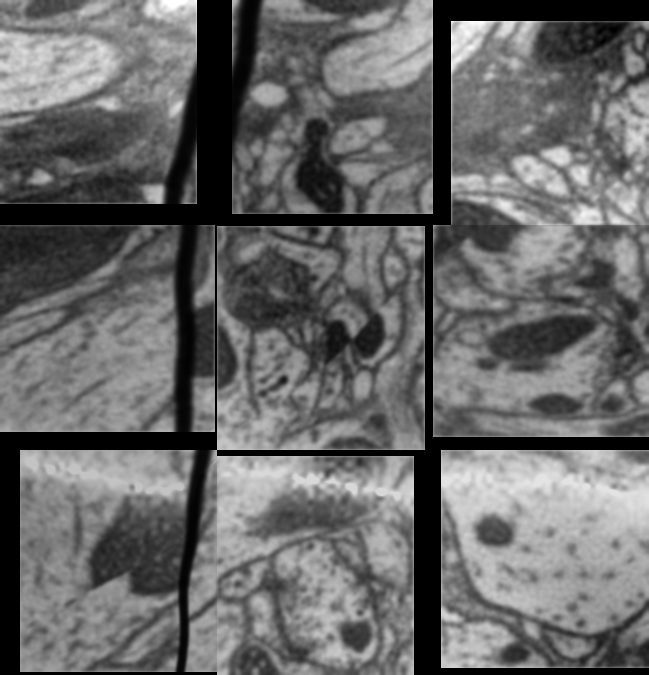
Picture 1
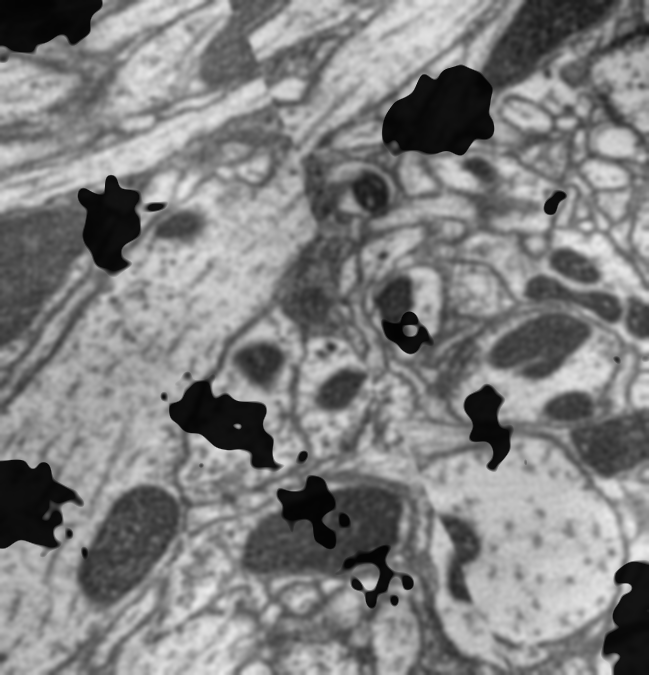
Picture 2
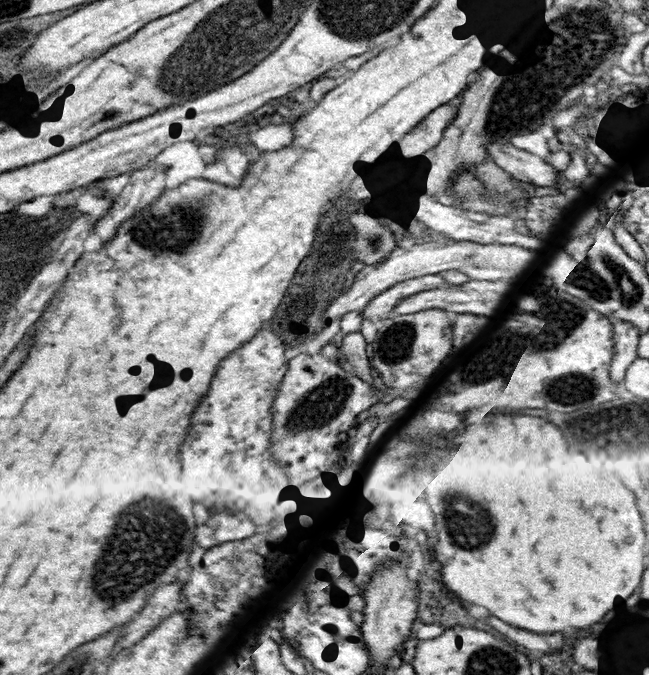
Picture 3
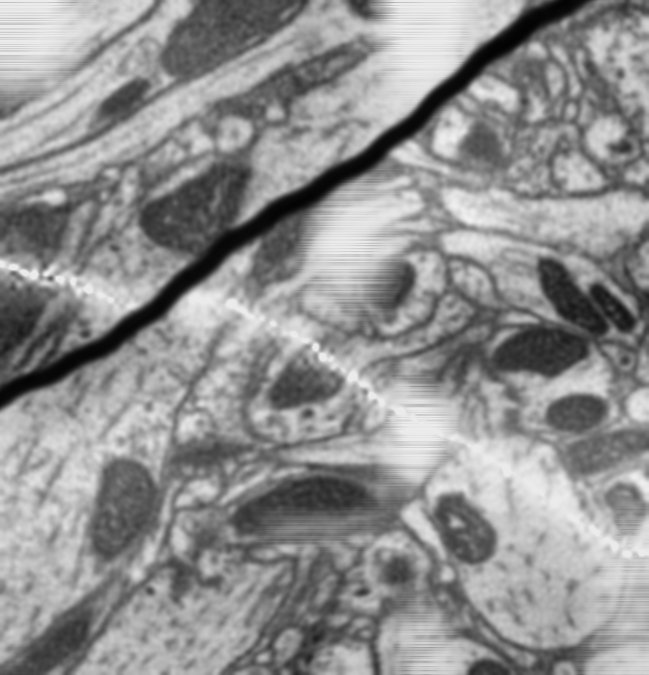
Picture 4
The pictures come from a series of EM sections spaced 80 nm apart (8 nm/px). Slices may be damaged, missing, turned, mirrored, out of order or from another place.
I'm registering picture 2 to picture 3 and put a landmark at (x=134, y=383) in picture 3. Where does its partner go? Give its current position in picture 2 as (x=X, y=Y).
(x=150, y=371)

